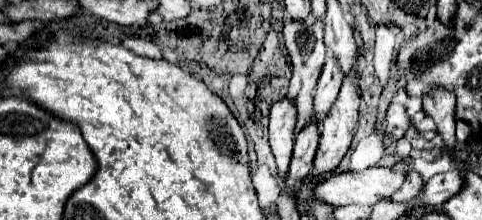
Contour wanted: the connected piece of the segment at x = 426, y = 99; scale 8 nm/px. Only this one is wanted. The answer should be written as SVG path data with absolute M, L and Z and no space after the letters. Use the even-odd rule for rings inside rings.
M436 89L434 93L428 93L422 97L422 111L426 117L430 117L436 123L436 133L446 145L446 151L454 153L454 103L456 99L452 93L444 93L444 89Z

